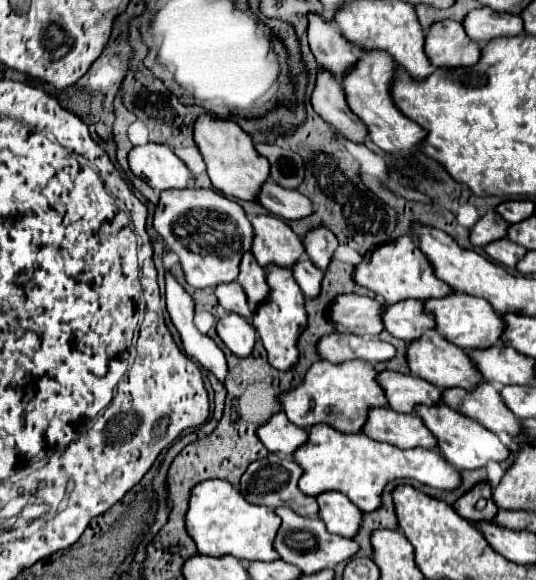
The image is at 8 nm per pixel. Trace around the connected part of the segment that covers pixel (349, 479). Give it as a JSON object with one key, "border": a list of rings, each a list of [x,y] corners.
{"border":[[[325,423],[307,429],[307,441],[293,453],[293,461],[303,469],[299,489],[317,495],[323,489],[335,489],[347,495],[361,511],[379,507],[379,495],[391,479],[415,479],[435,489],[455,489],[461,483],[459,469],[451,467],[437,449],[399,449],[389,443],[367,439],[363,433],[341,433]]]}

